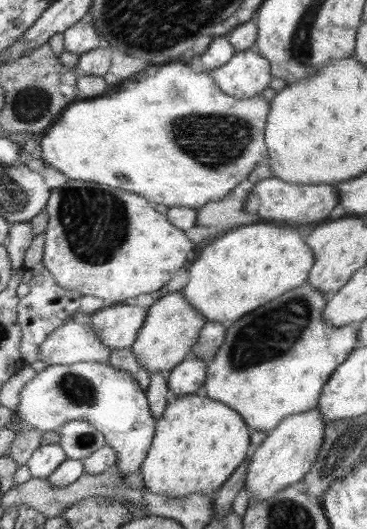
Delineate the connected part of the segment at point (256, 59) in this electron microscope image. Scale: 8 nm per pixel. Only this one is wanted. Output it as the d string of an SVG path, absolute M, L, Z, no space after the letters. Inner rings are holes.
M255 49L237 51L220 68L208 72L223 93L235 98L261 95L271 82L271 64Z

